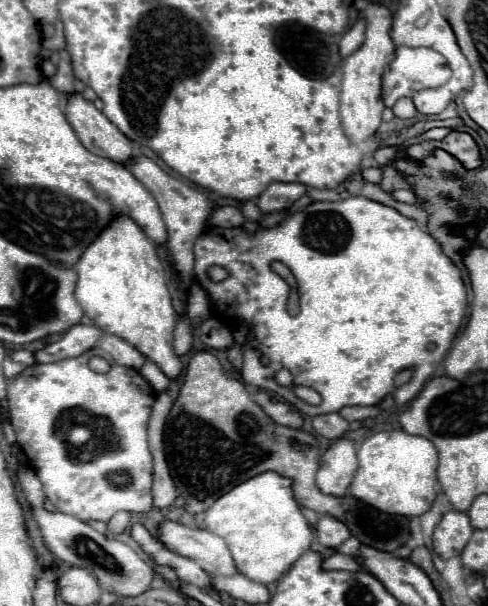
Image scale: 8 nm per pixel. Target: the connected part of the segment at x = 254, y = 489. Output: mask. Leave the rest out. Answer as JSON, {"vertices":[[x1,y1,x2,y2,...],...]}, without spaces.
{"vertices":[[275,472,249,478,217,498,205,512,205,526,227,542,237,570,261,584,277,582,285,570,309,550,313,536,311,526,301,514,301,506,293,498,291,480]]}

